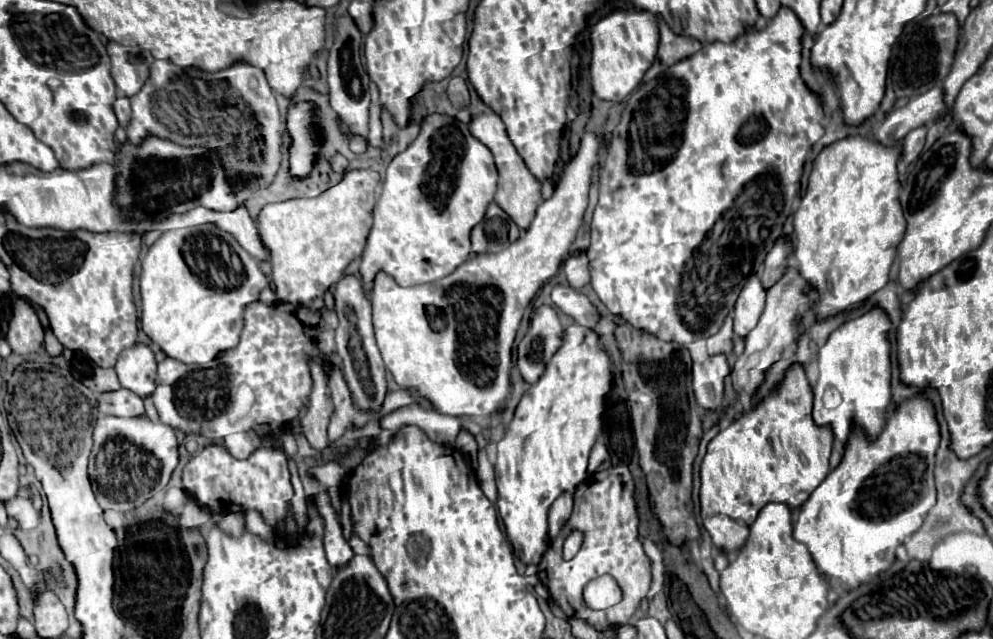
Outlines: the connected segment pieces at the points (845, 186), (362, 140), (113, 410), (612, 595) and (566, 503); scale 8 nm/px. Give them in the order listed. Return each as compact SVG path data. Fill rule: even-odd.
M847 137L825 147L815 159L807 191L793 215L793 253L799 261L801 277L817 293L813 303L815 321L825 321L839 313L861 309L867 297L889 283L889 271L897 255L897 245L905 233L905 217L899 205L899 155L901 147L883 147L865 137Z
M351 135L349 147L351 147L353 153L365 153L367 147L369 147L369 141L367 141L367 137L363 137L363 135Z
M125 387L117 391L105 391L99 393L99 411L105 415L117 415L117 417L135 417L143 415L143 399L135 395L133 391L127 391Z
M601 575L585 585L585 603L591 609L607 609L621 601L621 589L611 575Z
M563 493L549 509L549 537L555 539L557 533L561 531L563 523L571 517L573 511L573 493Z

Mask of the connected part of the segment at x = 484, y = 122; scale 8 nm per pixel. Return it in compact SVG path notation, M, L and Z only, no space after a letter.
M481 113L475 115L469 123L469 131L471 135L475 135L475 139L479 139L485 147L489 147L489 151L495 157L495 165L499 171L499 181L497 181L497 195L495 201L499 203L499 207L521 227L527 229L531 219L535 217L535 209L537 203L541 203L541 185L539 181L529 173L529 169L525 167L523 159L519 157L517 149L513 147L511 139L505 133L505 125L501 121L501 117L497 113Z

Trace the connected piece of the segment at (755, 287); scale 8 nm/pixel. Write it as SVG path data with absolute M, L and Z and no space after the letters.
M753 275L749 279L749 283L743 287L743 291L735 303L733 319L735 319L737 337L745 337L757 325L757 321L763 313L763 307L765 307L765 289L761 287L759 279Z

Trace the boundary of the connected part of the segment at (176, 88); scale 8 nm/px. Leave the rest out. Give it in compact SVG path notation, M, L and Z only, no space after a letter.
M155 61L151 65L151 75L143 89L131 97L131 125L127 127L127 139L131 145L141 145L143 139L155 135L185 147L207 147L219 155L225 175L239 193L245 181L255 181L255 189L267 189L275 179L281 163L281 115L271 87L267 85L265 73L249 63L235 63L223 71L207 73L195 67L175 67L171 61Z

